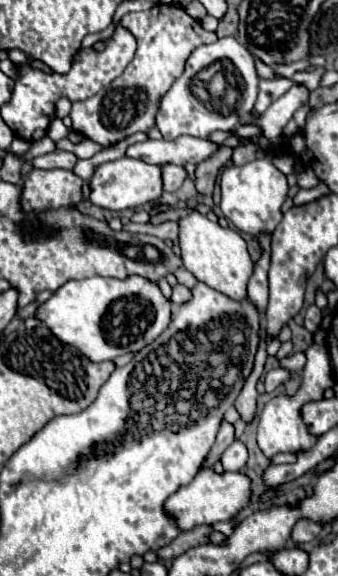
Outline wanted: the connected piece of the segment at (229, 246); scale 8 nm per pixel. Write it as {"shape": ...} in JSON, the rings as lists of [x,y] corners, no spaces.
{"shape":[[[188,213],[186,217],[178,219],[178,241],[180,241],[180,257],[184,267],[208,287],[232,297],[232,299],[246,299],[246,285],[254,271],[252,259],[246,249],[246,241],[232,229],[222,229],[218,223],[212,223],[202,213]]]}

